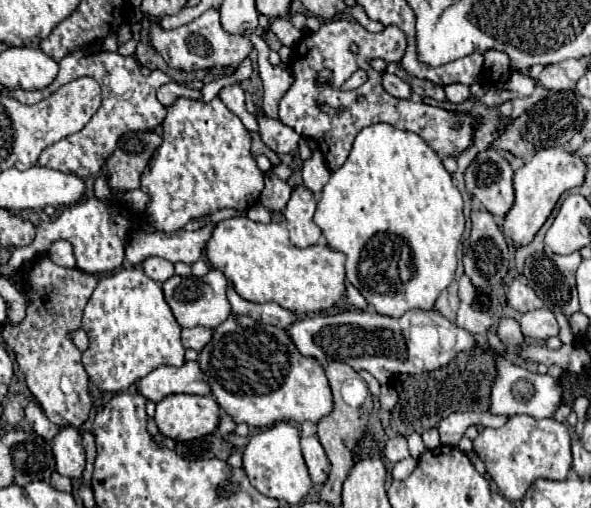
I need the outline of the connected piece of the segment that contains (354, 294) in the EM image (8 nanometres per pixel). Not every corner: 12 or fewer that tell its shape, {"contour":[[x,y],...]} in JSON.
{"contour":[[347,281],[345,299],[359,309],[367,307],[363,295]]}

